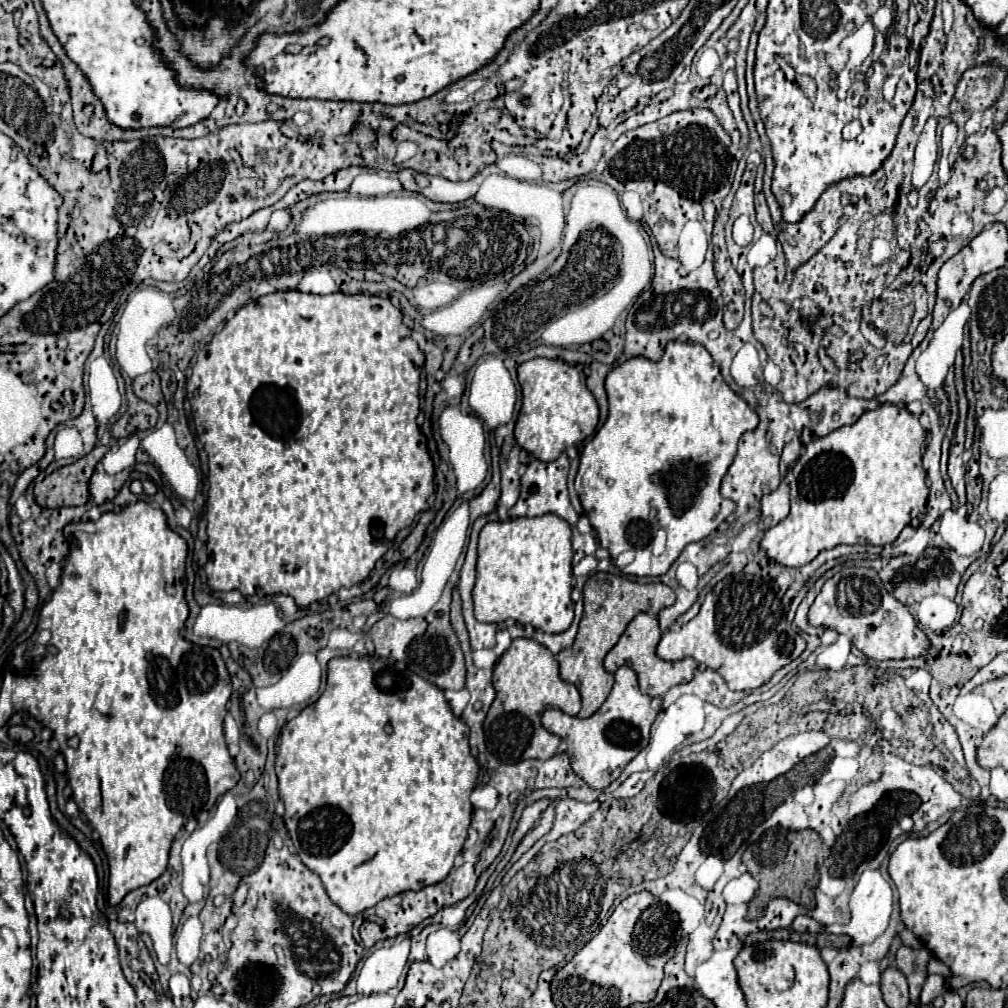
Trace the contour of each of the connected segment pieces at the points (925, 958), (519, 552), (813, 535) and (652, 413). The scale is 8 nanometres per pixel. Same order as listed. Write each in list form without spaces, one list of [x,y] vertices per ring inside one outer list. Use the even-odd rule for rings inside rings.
[[[900,946],[896,952],[896,966],[906,974],[908,984],[910,984],[910,998],[916,1002],[920,988],[928,976],[926,966],[930,962],[930,952],[920,946],[920,948],[908,948]]]
[[[520,516],[506,522],[488,522],[480,532],[474,614],[480,622],[508,618],[530,624],[542,632],[560,634],[574,618],[572,594],[572,528],[556,516]]]
[[[880,404],[878,408],[864,412],[854,424],[812,440],[786,474],[792,510],[788,518],[766,530],[760,548],[772,562],[798,568],[812,562],[822,550],[838,544],[892,544],[902,528],[910,524],[912,516],[918,516],[926,508],[928,484],[926,470],[922,468],[924,440],[926,430],[902,404]]]
[[[672,340],[672,342],[666,346],[664,356],[662,356],[658,362],[652,362],[652,360],[648,360],[648,358],[644,358],[644,356],[636,356],[636,358],[626,360],[624,364],[612,368],[612,372],[606,376],[606,392],[608,392],[608,402],[610,402],[608,420],[606,420],[606,424],[596,432],[596,436],[594,436],[594,438],[584,446],[584,450],[582,450],[580,468],[578,468],[578,474],[576,474],[578,496],[580,496],[582,508],[584,508],[586,516],[588,516],[588,520],[590,520],[590,524],[592,524],[594,530],[596,530],[598,542],[600,542],[604,548],[608,548],[612,560],[616,560],[618,554],[622,554],[622,552],[626,552],[626,550],[634,550],[634,552],[636,552],[634,560],[632,560],[628,566],[622,568],[624,574],[632,574],[632,576],[662,576],[662,574],[668,572],[668,568],[670,568],[672,562],[680,556],[680,552],[684,550],[686,544],[696,542],[696,540],[702,540],[702,538],[706,538],[708,534],[712,534],[712,532],[736,510],[736,502],[734,502],[734,500],[728,500],[728,498],[724,498],[724,496],[720,494],[720,482],[722,482],[722,478],[726,476],[726,472],[728,472],[728,468],[730,468],[730,464],[732,464],[732,460],[734,460],[734,456],[736,456],[736,446],[738,446],[740,436],[742,436],[744,432],[754,430],[754,428],[758,426],[758,414],[756,414],[754,408],[750,408],[750,404],[748,404],[742,396],[738,396],[738,394],[724,382],[724,378],[722,378],[722,374],[720,374],[720,368],[718,368],[718,364],[712,360],[710,352],[708,352],[702,344],[696,344],[696,342]],[[684,456],[692,456],[692,460],[708,460],[708,480],[704,480],[704,488],[700,488],[700,496],[696,496],[696,500],[690,500],[690,498],[694,498],[694,494],[696,494],[696,490],[698,490],[698,482],[700,482],[702,476],[704,476],[704,468],[702,468],[700,464],[690,462],[690,460],[684,460]],[[672,460],[684,460],[680,468],[684,468],[686,462],[688,462],[688,464],[690,464],[690,472],[686,472],[686,470],[680,472],[678,468],[670,468],[670,470],[666,470],[666,472],[662,474],[662,478],[660,478],[660,468],[664,468],[664,464],[672,464]],[[652,508],[658,510],[658,514],[660,514],[660,524],[662,524],[662,528],[664,528],[666,534],[668,534],[666,550],[664,550],[664,554],[658,556],[658,558],[652,556],[652,538],[654,538],[654,526],[652,526],[652,522],[650,522],[650,510],[652,510]]]

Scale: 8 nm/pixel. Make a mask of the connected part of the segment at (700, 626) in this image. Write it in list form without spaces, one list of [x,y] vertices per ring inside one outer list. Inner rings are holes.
[[[744,574],[726,576],[706,594],[698,616],[677,630],[672,625],[662,634],[656,652],[662,660],[670,662],[692,656],[698,664],[704,662],[716,670],[728,688],[750,692],[766,684],[806,648],[806,640],[792,630],[786,618],[788,608],[790,598],[776,582]]]

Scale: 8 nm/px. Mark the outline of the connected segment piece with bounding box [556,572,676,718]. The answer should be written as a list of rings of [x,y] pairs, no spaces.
[[[594,572],[584,584],[584,616],[580,620],[580,628],[576,634],[576,640],[572,648],[564,648],[556,658],[560,664],[560,676],[576,684],[582,696],[582,710],[580,718],[592,716],[608,698],[612,686],[614,686],[614,674],[604,670],[604,656],[612,650],[612,646],[620,640],[626,626],[632,622],[632,618],[640,612],[658,614],[662,608],[674,604],[676,596],[672,588],[668,588],[662,582],[656,584],[638,584],[630,582],[626,578],[608,574],[608,572]]]

